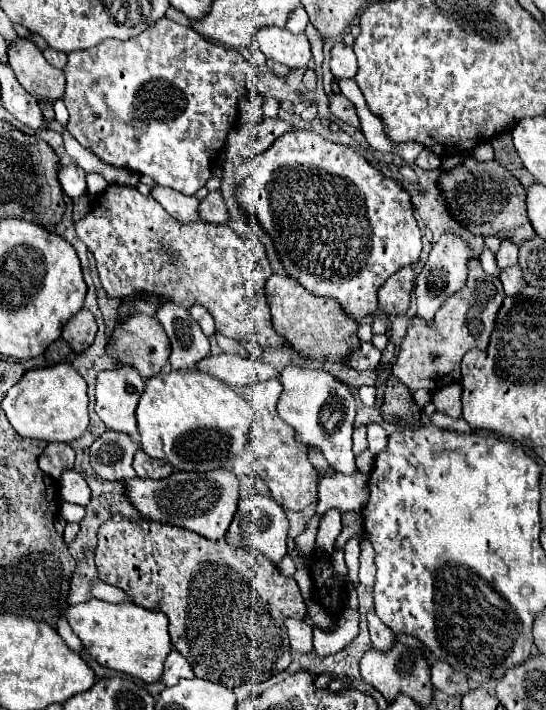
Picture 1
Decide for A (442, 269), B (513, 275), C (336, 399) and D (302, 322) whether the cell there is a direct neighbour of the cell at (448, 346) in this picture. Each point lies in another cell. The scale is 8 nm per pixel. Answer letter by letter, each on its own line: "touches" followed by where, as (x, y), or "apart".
A: touches (440, 306)
B: touches (501, 283)
C: apart
D: apart

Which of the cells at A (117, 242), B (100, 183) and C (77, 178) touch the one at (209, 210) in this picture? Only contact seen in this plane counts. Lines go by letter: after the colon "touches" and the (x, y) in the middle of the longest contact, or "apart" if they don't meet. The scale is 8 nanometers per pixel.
A: touches (213, 223)
B: apart
C: apart

